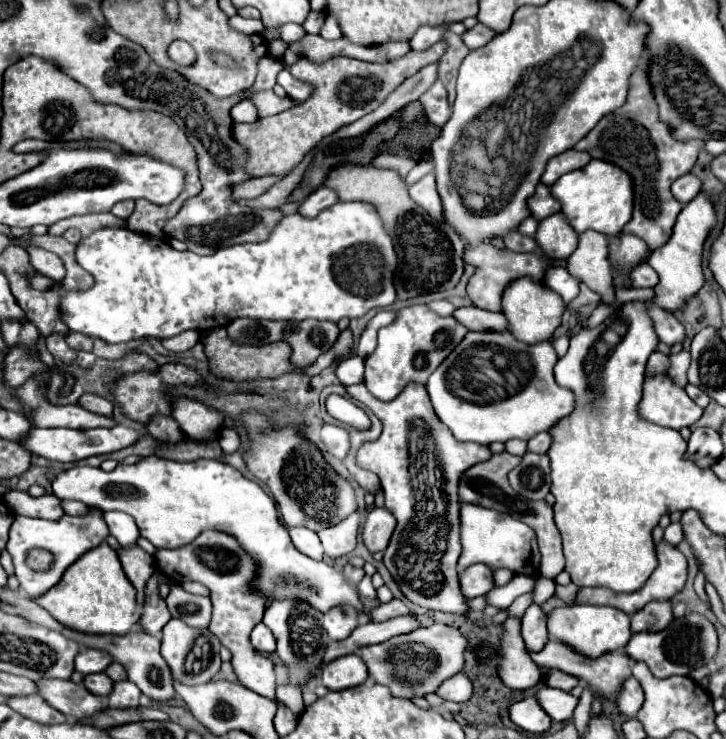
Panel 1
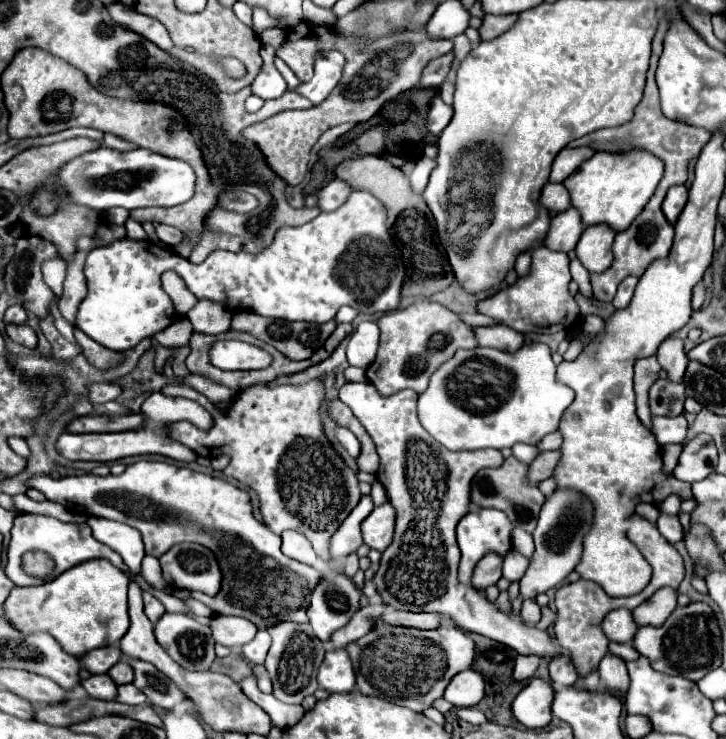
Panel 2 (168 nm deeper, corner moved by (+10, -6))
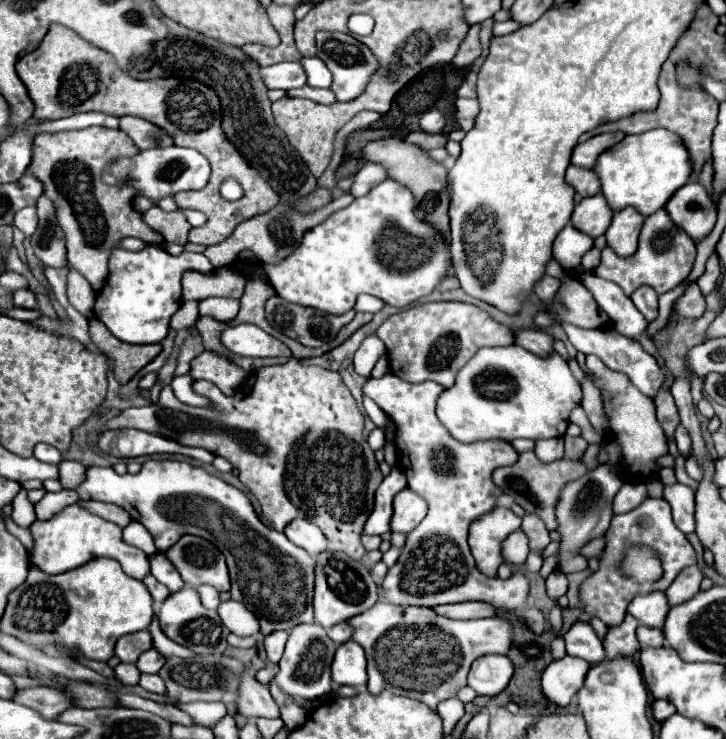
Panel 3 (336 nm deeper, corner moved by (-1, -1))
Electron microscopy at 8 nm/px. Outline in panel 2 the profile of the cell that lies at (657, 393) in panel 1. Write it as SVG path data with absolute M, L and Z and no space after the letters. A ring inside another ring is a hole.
M683 414L677 418L665 418L665 416L651 416L651 432L655 434L657 442L663 444L683 444L687 436L687 420Z

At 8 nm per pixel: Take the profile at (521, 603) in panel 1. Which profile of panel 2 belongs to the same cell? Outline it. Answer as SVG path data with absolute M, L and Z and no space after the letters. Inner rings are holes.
M555 490L539 516L539 524L533 532L533 540L535 540L535 554L531 558L529 570L525 572L525 576L519 582L519 592L521 598L535 598L541 592L547 592L549 588L561 584L565 580L565 576L577 566L579 558L581 558L581 538L585 536L585 532L589 530L591 524L591 514L593 508L589 504L589 500L585 500L585 496L571 492L571 490Z

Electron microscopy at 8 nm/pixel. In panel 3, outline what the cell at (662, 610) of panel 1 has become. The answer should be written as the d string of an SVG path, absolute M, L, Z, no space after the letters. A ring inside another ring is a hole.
M692 565L692 567L684 569L666 591L670 605L680 605L686 599L692 599L696 595L696 591L700 591L702 579L704 579L704 573L698 565Z

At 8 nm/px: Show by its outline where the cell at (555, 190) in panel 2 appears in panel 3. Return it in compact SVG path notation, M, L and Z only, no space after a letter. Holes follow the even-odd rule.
M570 165L568 171L566 171L566 181L572 183L572 187L582 197L590 197L590 195L600 193L600 179L596 179L596 171L594 169Z

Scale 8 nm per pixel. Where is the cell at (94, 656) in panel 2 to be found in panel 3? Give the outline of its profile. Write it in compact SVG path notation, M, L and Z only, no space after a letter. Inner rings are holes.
M144 629L130 635L122 635L116 643L116 657L120 657L122 663L136 663L140 653L148 649L152 649L152 635L148 629Z

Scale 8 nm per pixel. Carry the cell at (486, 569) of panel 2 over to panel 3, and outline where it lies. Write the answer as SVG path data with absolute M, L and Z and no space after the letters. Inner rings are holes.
M522 529L514 531L506 541L504 541L504 559L506 563L514 563L514 565L524 565L526 557L530 553L530 547L528 547L528 537L524 535Z

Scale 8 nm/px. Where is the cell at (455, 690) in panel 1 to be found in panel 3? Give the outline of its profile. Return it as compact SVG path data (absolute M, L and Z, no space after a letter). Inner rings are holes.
M484 655L472 663L468 685L478 695L498 695L514 675L514 665L506 655Z

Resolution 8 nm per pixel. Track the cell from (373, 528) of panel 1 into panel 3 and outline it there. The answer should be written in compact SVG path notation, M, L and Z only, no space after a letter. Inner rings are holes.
M402 489L396 497L394 497L394 515L392 515L392 533L400 531L400 533L410 533L416 525L420 525L420 521L424 519L424 515L428 513L428 503L424 503L424 499L420 499L420 495L414 495L412 489Z

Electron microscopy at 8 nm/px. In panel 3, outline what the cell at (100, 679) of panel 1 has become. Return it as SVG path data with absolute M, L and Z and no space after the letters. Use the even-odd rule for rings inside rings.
M120 663L116 667L116 679L120 679L124 685L138 685L140 681L140 671L136 665L130 663Z

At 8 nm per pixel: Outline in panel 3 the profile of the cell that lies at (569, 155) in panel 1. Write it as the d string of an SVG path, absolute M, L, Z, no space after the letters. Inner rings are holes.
M620 131L618 133L602 133L584 143L578 143L572 153L572 165L594 167L598 155L604 153L606 149L610 149L612 145L616 145L622 137L624 137L624 133L620 133Z

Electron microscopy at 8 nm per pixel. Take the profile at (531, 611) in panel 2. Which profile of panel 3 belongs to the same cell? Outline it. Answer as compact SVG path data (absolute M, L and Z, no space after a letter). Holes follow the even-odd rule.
M552 571L546 579L546 587L548 587L548 595L552 599L558 599L560 595L566 595L568 591L568 579L562 571Z

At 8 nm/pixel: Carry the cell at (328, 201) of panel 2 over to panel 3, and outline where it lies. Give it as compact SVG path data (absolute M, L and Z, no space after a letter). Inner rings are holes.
M366 163L356 175L354 175L354 185L350 189L350 193L354 197L362 197L366 195L370 189L374 189L378 183L382 183L384 179L388 179L386 167L380 163Z

